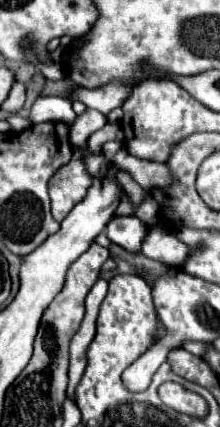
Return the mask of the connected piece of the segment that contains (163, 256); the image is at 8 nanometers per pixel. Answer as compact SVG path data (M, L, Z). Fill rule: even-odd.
M153 226L143 242L141 252L151 260L179 268L181 262L185 262L185 254L189 254L189 246L185 246L185 242L169 234L165 228Z

